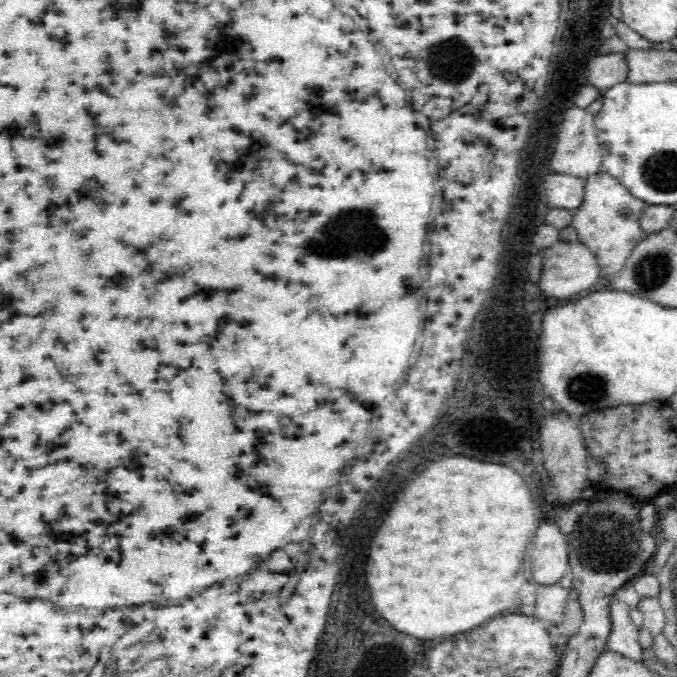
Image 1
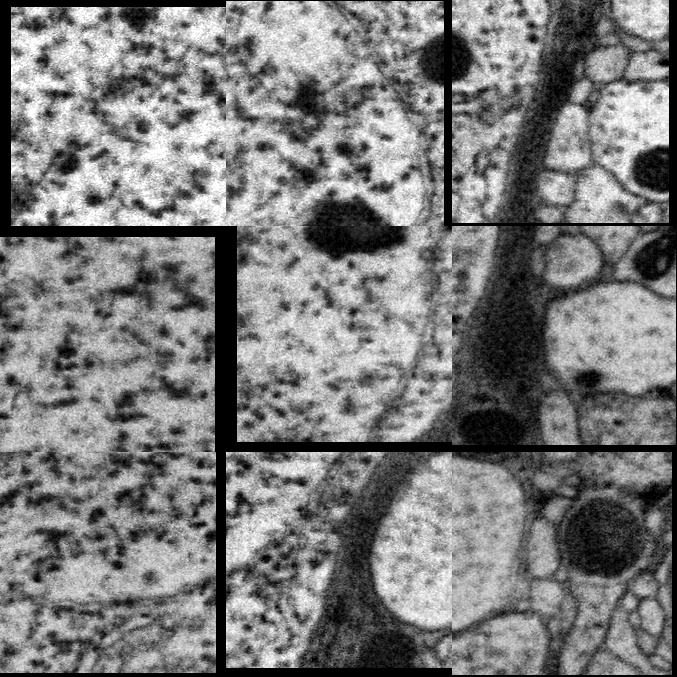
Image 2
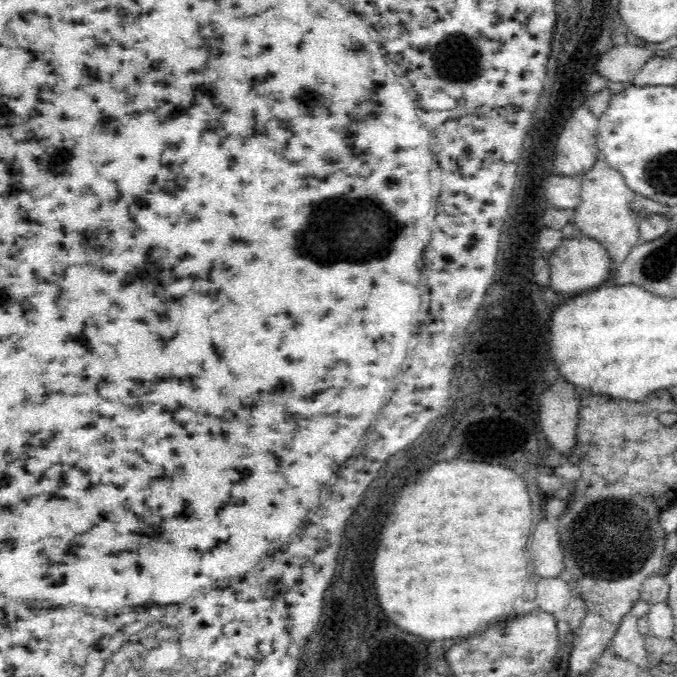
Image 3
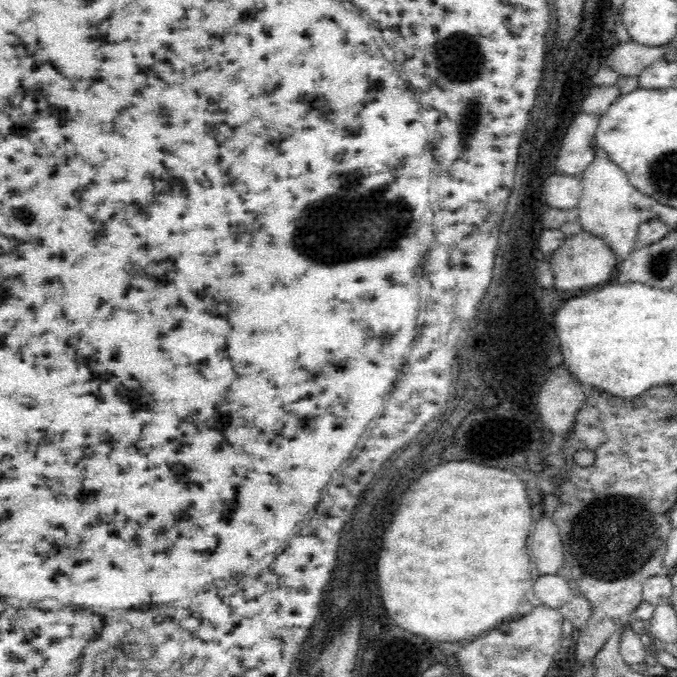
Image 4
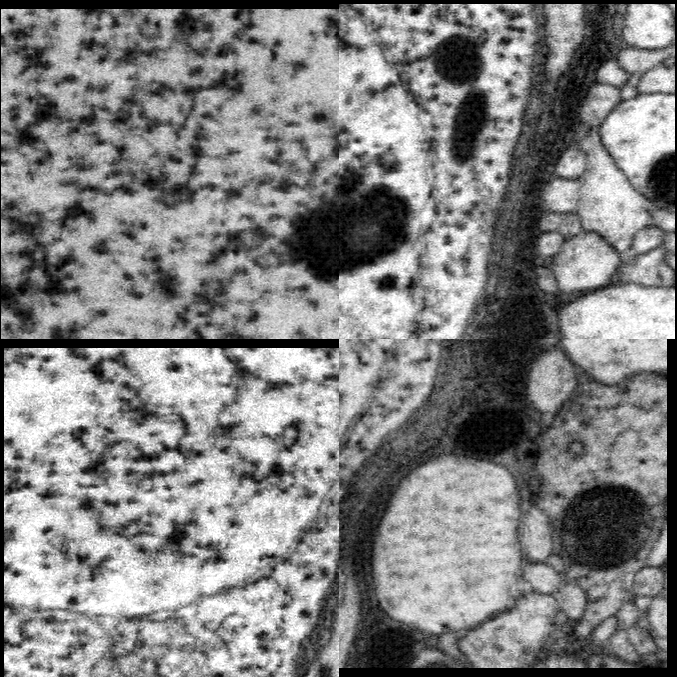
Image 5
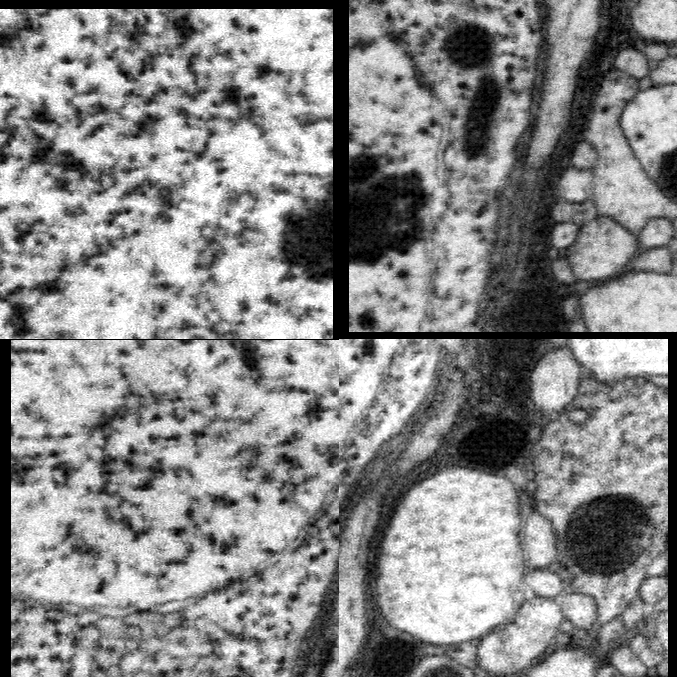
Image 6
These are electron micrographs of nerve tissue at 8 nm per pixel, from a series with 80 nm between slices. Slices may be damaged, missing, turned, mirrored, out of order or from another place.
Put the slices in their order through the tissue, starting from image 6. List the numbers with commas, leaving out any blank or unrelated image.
6, 5, 4, 3, 2, 1

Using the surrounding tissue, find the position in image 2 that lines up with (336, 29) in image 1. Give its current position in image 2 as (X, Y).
(328, 30)

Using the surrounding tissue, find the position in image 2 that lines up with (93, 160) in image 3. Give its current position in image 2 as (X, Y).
(103, 166)

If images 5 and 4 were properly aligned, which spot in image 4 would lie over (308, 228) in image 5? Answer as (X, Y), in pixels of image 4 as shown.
(308, 220)

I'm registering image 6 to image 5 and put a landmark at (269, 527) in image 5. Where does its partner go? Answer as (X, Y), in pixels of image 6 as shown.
(276, 519)

